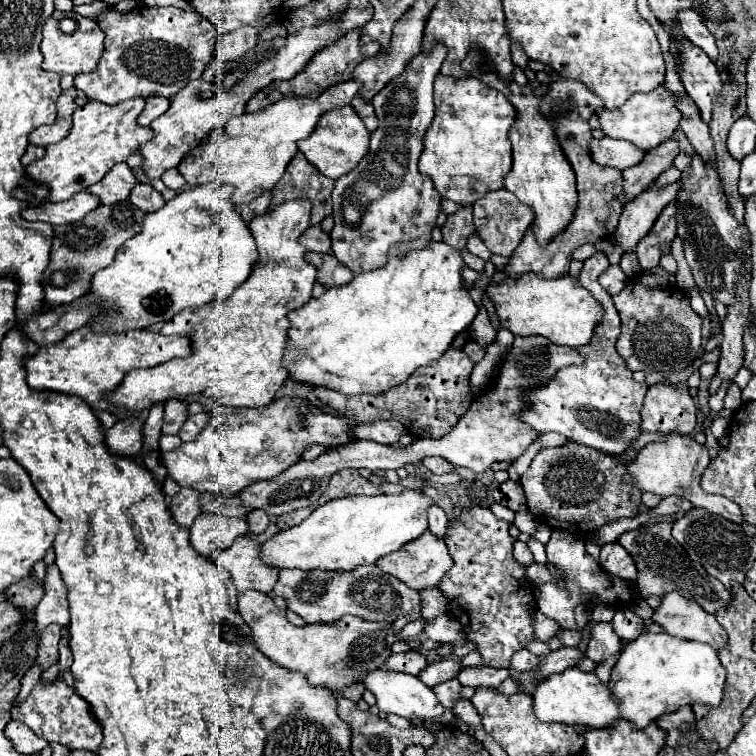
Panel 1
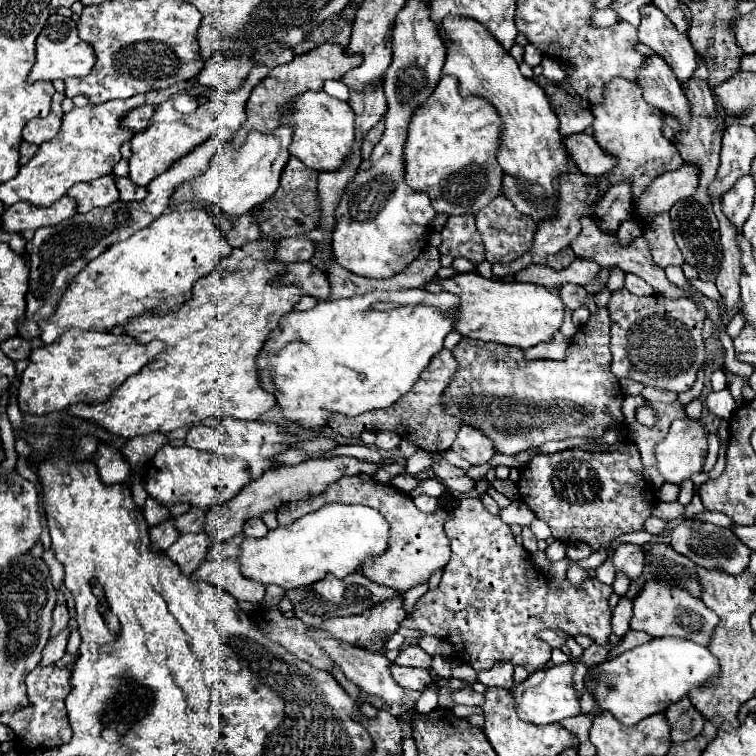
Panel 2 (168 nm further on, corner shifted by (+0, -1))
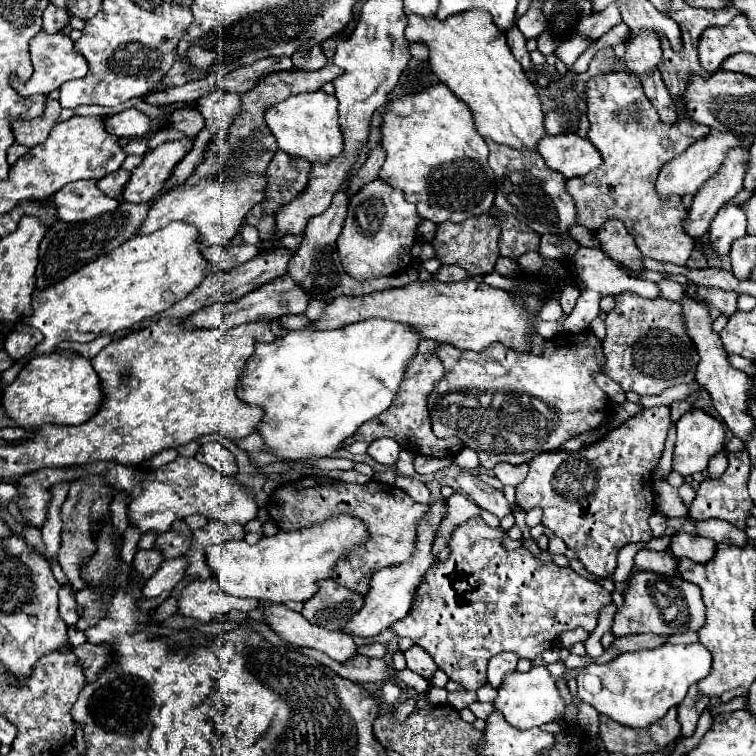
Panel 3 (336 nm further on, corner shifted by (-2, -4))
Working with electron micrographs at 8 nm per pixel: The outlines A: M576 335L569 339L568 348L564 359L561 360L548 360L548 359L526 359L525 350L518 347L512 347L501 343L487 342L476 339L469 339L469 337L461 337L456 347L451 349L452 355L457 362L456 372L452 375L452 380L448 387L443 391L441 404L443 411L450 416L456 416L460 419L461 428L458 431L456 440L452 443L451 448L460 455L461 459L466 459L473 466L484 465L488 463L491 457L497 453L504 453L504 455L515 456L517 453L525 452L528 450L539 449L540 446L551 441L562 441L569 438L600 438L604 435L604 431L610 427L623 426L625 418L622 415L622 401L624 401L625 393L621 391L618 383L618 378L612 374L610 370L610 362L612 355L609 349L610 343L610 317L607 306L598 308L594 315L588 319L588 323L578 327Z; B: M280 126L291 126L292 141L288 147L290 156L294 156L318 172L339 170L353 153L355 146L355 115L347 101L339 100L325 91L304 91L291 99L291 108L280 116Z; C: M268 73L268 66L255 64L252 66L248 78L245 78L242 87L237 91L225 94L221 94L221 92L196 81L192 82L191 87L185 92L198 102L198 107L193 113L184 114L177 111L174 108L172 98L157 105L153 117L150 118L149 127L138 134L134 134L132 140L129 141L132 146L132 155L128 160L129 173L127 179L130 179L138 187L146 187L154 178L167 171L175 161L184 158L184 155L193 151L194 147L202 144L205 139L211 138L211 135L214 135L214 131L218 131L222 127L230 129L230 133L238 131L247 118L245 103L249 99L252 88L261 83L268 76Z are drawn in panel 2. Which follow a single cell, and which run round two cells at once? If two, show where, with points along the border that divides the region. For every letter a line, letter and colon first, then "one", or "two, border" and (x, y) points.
A: two, border (461, 425), (470, 425), (480, 430), (491, 440), (495, 453)
B: one
C: one

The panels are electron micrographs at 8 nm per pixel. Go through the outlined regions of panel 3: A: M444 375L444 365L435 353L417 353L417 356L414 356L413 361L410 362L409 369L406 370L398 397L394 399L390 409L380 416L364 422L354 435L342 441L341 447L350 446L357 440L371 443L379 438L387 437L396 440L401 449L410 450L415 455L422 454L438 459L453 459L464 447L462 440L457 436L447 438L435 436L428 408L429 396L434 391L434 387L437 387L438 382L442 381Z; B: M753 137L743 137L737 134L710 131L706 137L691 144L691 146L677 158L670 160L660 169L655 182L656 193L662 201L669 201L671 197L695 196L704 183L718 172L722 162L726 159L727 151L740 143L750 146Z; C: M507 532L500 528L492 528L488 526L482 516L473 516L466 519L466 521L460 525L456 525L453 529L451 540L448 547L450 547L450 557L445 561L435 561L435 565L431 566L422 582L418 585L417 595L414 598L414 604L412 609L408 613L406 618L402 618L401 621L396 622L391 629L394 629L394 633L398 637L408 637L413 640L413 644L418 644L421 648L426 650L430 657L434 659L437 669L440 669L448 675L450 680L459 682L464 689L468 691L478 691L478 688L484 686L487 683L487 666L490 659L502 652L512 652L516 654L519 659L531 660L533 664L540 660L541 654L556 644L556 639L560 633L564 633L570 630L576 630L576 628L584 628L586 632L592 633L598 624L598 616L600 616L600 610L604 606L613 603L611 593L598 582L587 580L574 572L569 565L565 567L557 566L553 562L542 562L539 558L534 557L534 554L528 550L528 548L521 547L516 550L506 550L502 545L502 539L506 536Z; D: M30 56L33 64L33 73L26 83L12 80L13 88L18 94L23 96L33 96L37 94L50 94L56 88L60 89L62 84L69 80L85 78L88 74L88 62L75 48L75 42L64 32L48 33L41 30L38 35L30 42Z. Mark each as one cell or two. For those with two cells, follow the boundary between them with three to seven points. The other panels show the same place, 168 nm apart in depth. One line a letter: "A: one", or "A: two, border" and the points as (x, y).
A: one
B: one
C: one
D: one

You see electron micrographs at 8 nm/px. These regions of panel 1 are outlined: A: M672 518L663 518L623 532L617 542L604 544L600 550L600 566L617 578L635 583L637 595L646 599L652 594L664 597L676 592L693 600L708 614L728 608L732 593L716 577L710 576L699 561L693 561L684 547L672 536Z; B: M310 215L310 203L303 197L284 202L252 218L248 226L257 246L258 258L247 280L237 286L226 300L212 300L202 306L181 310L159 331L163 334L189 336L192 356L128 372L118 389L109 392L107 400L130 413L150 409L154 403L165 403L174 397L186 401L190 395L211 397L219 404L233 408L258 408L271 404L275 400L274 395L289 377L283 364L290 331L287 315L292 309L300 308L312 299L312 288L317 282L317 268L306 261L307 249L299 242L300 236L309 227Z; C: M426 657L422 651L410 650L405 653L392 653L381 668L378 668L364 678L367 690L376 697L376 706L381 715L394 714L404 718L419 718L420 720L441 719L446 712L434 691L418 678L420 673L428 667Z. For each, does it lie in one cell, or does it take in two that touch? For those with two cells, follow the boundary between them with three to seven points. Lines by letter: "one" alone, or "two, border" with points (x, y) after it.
A: two, border (617, 543), (627, 551), (633, 560), (636, 569), (635, 582)
B: one
C: two, border (381, 668), (404, 671), (417, 677)

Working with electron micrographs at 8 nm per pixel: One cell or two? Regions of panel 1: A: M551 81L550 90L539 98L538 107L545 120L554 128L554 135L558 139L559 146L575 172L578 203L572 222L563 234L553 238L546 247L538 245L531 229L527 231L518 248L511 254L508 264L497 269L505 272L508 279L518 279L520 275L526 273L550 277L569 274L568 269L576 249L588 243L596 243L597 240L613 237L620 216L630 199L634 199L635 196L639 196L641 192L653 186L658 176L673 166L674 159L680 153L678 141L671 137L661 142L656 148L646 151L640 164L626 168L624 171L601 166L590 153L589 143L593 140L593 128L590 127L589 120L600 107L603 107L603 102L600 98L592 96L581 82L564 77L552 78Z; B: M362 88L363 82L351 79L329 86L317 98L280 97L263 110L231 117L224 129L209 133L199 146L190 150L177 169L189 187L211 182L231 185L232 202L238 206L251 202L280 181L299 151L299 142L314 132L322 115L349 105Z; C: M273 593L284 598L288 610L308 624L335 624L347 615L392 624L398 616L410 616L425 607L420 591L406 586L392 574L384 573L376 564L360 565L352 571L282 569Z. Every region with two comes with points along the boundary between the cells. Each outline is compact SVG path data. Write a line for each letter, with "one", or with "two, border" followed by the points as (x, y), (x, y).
A: two, border (622, 171), (623, 192), (629, 199)
B: one
C: one

